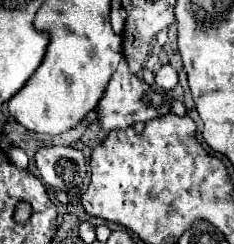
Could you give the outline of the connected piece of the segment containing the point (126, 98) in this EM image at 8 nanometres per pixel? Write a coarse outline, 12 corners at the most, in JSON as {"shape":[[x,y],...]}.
{"shape":[[118,65],[98,119],[106,133],[170,113],[174,95]]}

